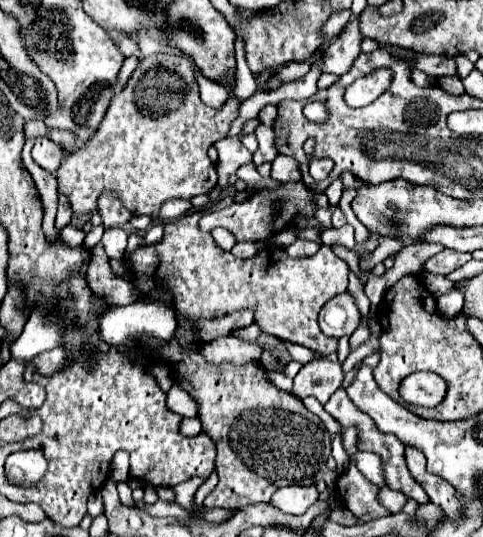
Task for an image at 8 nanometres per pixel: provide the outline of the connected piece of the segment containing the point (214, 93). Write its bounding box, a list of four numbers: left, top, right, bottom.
[192,60,229,108]

